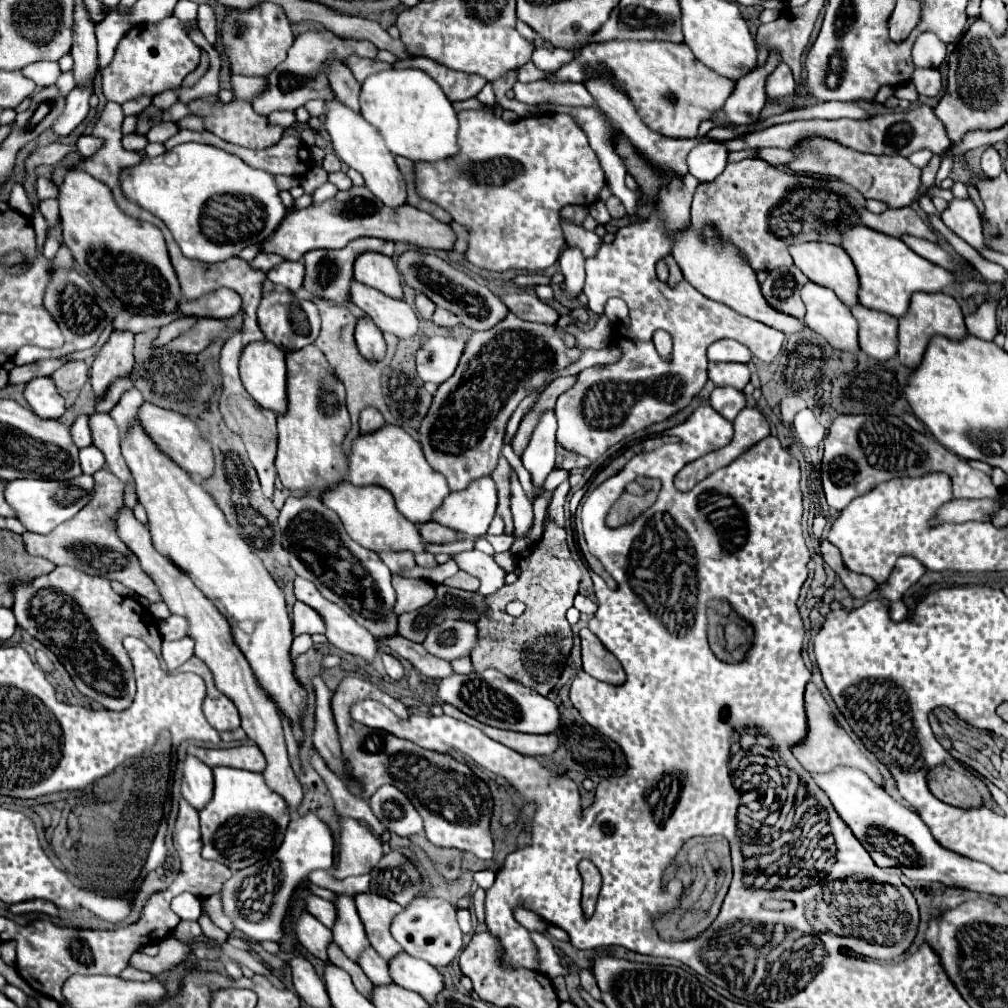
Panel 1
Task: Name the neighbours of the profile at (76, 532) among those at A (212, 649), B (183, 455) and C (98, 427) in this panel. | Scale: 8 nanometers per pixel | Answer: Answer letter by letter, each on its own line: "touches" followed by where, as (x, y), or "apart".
A: touches (134, 554)
B: apart
C: touches (115, 475)

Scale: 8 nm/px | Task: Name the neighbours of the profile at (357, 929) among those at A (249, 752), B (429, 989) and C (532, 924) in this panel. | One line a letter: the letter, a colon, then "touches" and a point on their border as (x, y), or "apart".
A: apart
B: apart
C: apart

